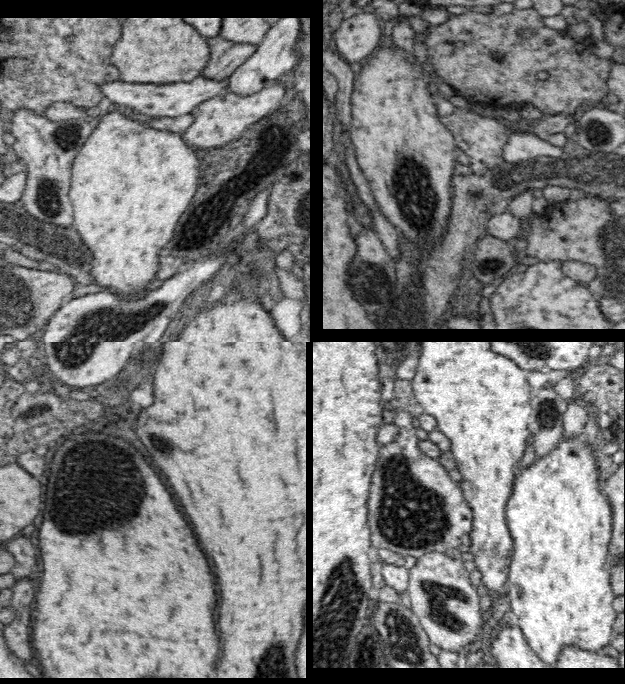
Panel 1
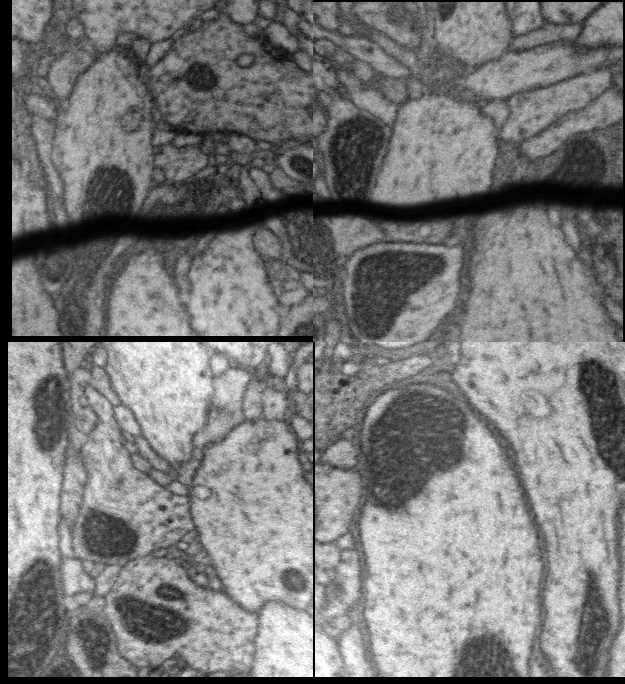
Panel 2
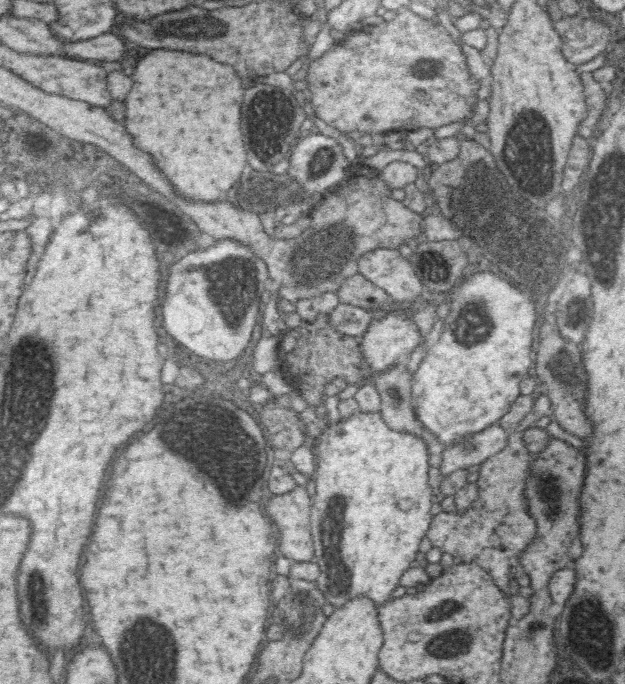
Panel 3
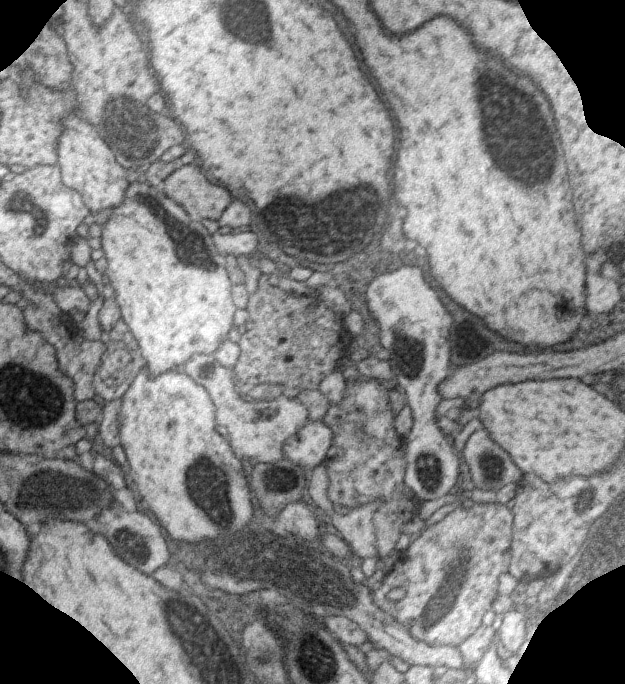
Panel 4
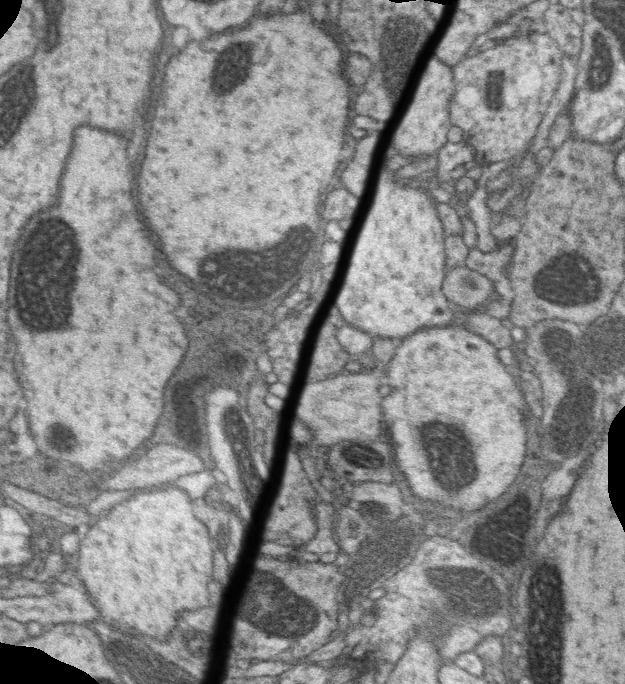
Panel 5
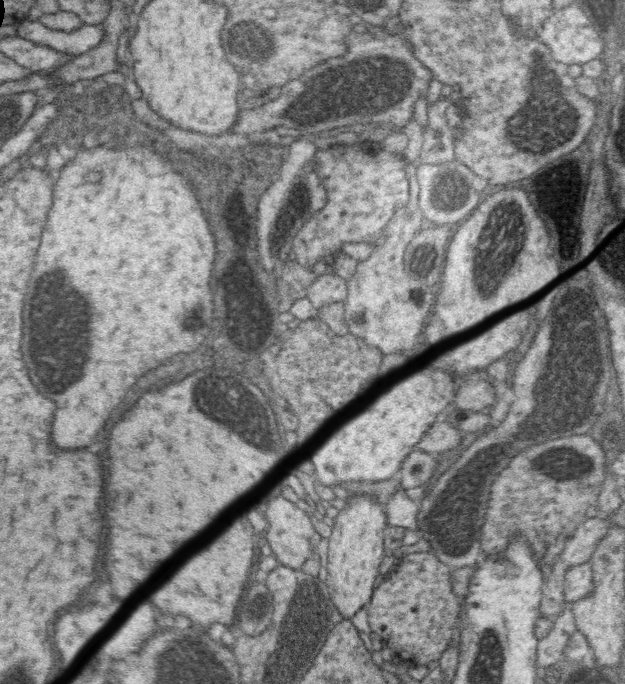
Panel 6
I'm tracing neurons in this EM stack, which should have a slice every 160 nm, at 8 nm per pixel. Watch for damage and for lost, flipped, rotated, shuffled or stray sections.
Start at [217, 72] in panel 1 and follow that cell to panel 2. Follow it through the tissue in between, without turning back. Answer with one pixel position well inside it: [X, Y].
[547, 33]

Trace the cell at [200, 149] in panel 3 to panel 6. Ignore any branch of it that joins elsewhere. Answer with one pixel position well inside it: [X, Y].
[178, 58]

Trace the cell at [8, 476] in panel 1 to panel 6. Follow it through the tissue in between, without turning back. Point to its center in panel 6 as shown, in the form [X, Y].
[290, 542]

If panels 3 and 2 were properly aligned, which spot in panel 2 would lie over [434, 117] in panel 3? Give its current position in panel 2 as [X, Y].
[204, 126]

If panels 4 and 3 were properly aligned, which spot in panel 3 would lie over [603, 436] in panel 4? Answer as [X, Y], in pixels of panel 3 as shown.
[162, 64]

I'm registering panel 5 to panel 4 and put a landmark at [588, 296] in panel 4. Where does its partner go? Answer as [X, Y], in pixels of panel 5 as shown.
[38, 421]

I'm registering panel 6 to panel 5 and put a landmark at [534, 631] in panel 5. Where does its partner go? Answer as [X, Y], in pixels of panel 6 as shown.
[619, 131]

